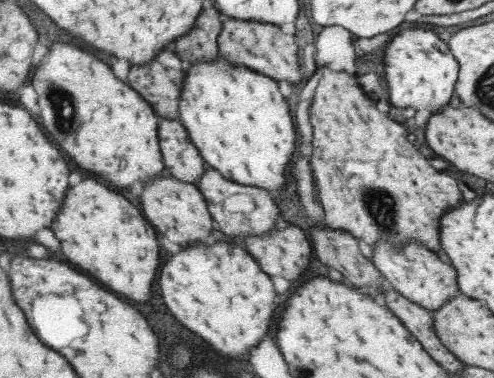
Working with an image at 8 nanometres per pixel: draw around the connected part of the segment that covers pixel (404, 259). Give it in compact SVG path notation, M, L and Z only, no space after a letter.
M379 239L373 247L371 263L384 277L387 285L430 313L443 307L458 291L455 268L441 262L435 252L429 251L418 241L409 241L407 245L394 247L388 241Z

